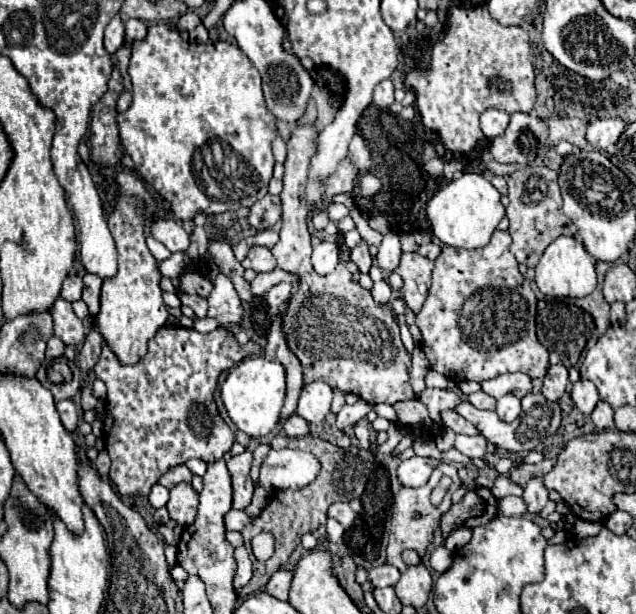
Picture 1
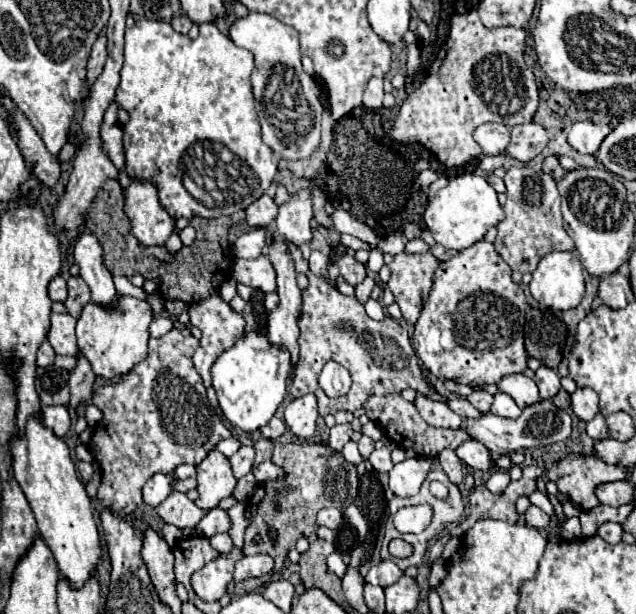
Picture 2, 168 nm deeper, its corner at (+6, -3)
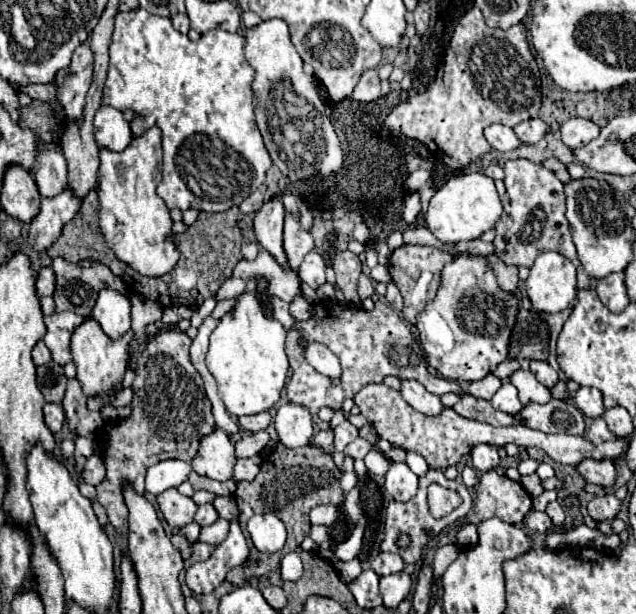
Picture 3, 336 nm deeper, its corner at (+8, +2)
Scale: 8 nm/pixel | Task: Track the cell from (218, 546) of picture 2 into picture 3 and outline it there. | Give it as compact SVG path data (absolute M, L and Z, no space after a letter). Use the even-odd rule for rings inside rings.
M218 519L216 523L212 523L212 525L208 525L208 527L202 527L202 531L200 531L200 541L216 547L218 543L222 543L222 541L226 539L226 535L228 535L228 521Z

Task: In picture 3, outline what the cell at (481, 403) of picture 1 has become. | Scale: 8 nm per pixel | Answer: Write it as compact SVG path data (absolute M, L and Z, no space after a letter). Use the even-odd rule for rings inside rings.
M488 375L488 377L480 379L480 381L472 381L472 383L468 385L468 393L470 393L472 397L478 397L478 399L486 399L486 401L490 401L492 395L500 389L500 385L502 385L502 381L500 381L498 377Z

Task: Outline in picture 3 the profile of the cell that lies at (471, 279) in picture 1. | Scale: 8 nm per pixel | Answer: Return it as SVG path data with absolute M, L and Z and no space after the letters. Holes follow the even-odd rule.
M460 255L452 263L446 263L438 295L416 321L428 365L440 377L460 383L472 383L494 373L508 359L518 303L514 293L498 287L496 275L482 255Z

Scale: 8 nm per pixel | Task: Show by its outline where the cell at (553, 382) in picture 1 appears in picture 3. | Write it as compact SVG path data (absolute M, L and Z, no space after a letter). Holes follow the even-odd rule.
M530 361L530 371L548 389L552 389L558 383L558 373L548 365L548 361Z

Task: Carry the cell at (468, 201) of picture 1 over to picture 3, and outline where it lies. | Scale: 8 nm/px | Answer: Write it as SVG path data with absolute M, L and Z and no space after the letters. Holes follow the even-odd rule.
M458 173L456 177L448 179L430 199L426 211L426 225L428 229L440 239L442 243L458 243L478 239L484 231L492 229L502 215L502 203L494 181L484 173Z

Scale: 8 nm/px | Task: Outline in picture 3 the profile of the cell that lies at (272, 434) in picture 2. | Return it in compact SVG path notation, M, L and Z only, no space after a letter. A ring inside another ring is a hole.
M262 411L262 413L256 413L256 415L250 415L250 417L240 417L238 419L240 425L252 433L256 431L264 431L270 423L272 423L272 415L268 411Z

